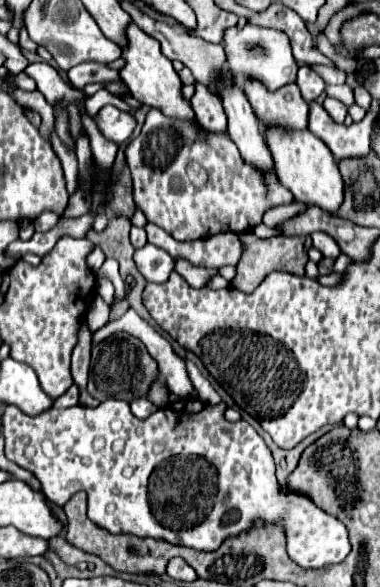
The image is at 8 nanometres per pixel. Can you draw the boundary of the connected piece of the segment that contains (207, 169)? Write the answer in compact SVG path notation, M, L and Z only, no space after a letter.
M154 108L150 110L140 134L128 142L126 162L134 180L136 206L146 212L150 210L150 222L156 222L178 242L210 238L220 232L244 234L262 222L266 210L294 202L294 194L286 190L272 172L264 174L242 160L238 148L232 146L228 132L208 132L198 122L170 118Z

